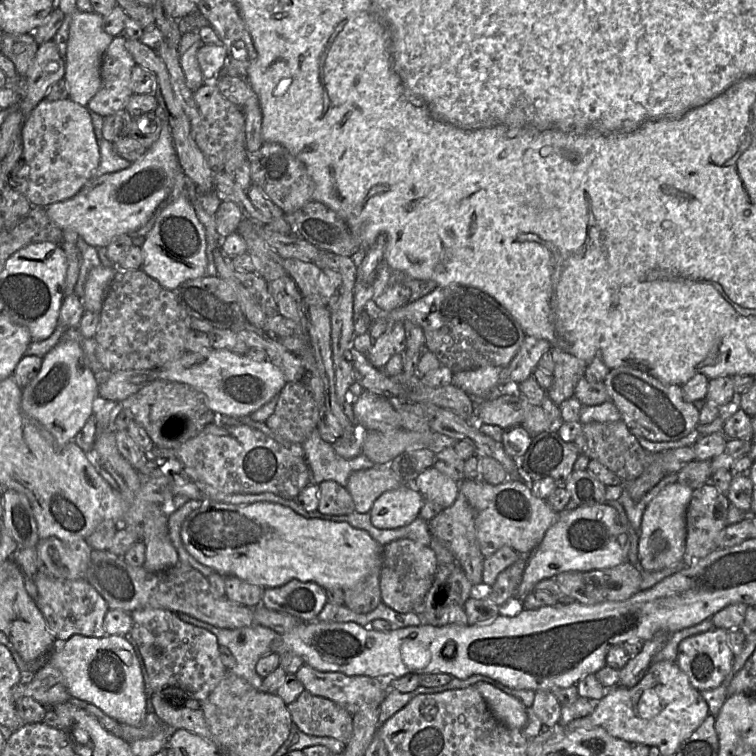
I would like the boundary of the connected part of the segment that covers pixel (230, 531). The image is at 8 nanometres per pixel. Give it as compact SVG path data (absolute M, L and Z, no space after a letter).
M203 500L202 506L192 511L183 521L180 537L185 549L201 564L214 569L222 576L237 577L265 589L279 587L297 579L301 582L317 583L324 589L345 590L372 572L381 572L383 547L366 531L345 522L305 518L277 503L234 505Z

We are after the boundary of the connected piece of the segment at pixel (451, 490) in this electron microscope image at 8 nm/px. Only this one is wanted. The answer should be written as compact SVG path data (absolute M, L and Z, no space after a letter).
M434 467L420 473L413 485L425 500L432 501L443 509L451 506L459 494L459 483Z

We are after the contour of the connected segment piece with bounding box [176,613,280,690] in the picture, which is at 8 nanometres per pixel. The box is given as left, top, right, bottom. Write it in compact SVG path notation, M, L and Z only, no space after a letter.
M185 613L176 614L182 621L204 628L214 634L219 645L226 647L236 660L235 666L227 670L260 690L263 678L257 674L256 664L262 656L273 652L273 644L279 639L279 634L259 624L236 629L224 629L200 621Z

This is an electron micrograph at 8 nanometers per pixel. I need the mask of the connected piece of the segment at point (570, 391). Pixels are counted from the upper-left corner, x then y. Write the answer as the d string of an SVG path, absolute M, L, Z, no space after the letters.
M552 347L550 352L555 368L547 395L560 406L565 400L574 397L577 383L585 378L587 363L559 348Z

